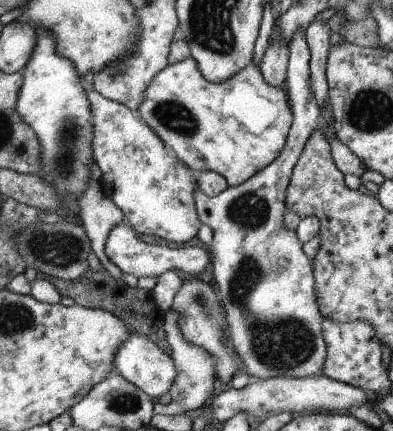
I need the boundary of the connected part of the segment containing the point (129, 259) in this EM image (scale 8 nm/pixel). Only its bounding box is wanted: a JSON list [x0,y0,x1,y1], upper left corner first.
[105,223,214,277]

